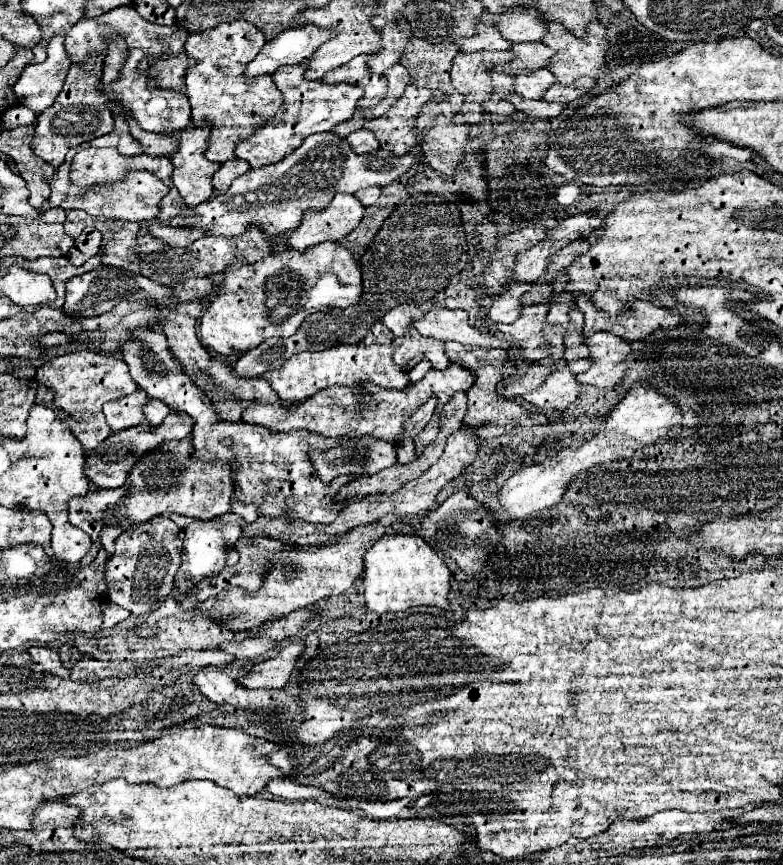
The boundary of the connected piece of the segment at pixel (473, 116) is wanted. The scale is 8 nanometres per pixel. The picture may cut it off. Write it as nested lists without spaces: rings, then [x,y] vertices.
[[[469,52],[459,54],[451,62],[451,82],[465,96],[463,110],[453,116],[457,124],[475,124],[481,122],[483,110],[481,102],[489,100],[491,84],[487,80],[487,72],[491,66],[505,64],[513,60],[513,52]]]

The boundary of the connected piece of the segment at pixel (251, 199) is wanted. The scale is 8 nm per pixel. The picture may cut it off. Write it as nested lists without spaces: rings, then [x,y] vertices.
[[[333,132],[313,134],[305,138],[305,142],[295,152],[291,152],[277,164],[245,172],[232,182],[226,193],[195,208],[189,208],[177,192],[177,188],[173,186],[169,158],[147,158],[141,154],[129,160],[129,168],[151,170],[171,188],[171,192],[161,200],[159,220],[163,224],[172,227],[201,228],[207,235],[233,238],[243,234],[245,228],[251,224],[261,226],[261,230],[269,236],[293,232],[293,228],[299,226],[305,210],[327,208],[327,204],[337,192],[355,194],[369,186],[387,186],[399,174],[405,174],[415,162],[419,162],[417,154],[391,156],[391,152],[381,148],[371,154],[355,154],[349,148],[349,144],[343,138],[333,136]]]

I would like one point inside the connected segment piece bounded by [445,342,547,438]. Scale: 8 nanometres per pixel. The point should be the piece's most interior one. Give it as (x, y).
(491, 415)

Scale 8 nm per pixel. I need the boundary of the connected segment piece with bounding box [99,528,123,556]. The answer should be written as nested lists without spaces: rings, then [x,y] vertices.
[[[103,528],[99,540],[101,540],[101,546],[107,550],[109,556],[113,556],[113,542],[115,542],[115,538],[117,538],[121,532],[123,532],[121,528]]]

